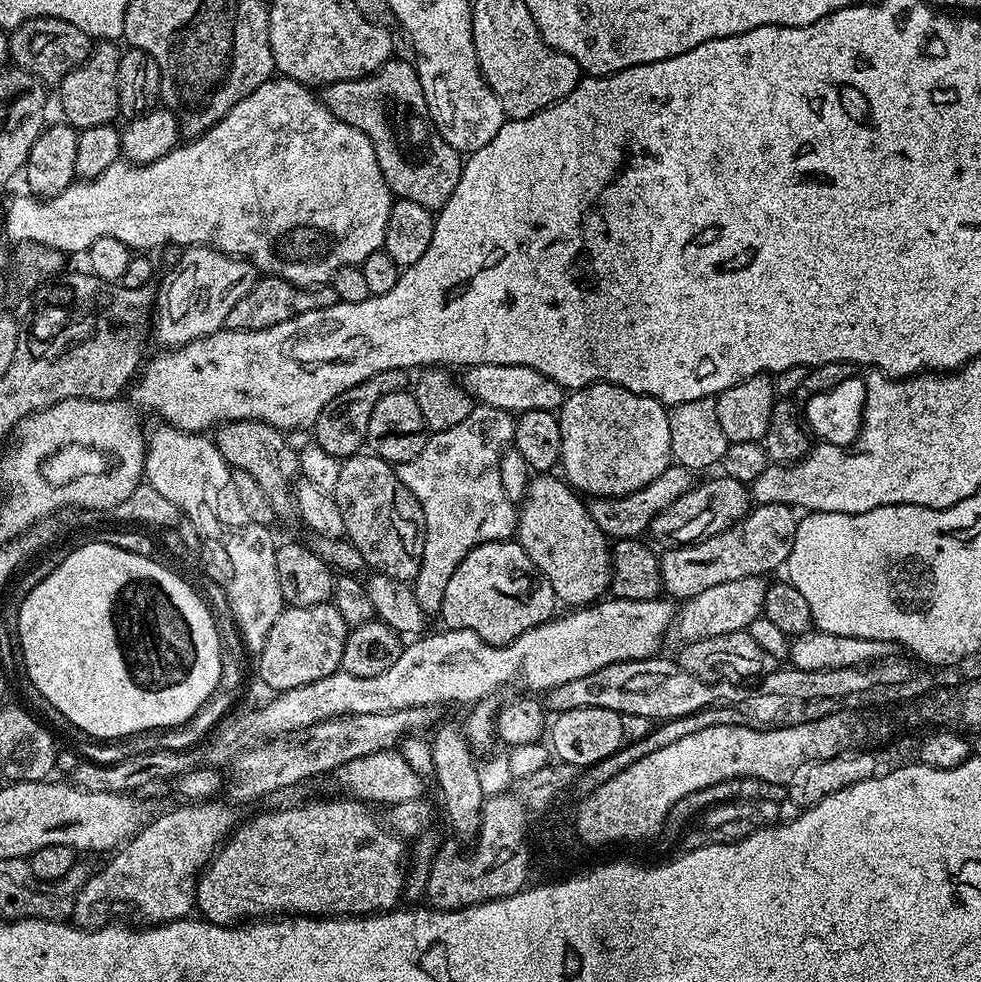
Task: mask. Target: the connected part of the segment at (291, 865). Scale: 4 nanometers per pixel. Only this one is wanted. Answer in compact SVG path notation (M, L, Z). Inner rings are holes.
M343 799L312 800L297 808L276 808L273 812L260 812L257 816L250 817L245 824L243 821L220 845L204 871L196 877L196 908L199 915L212 924L232 926L253 918L366 917L393 911L405 893L405 841L390 832L365 801Z

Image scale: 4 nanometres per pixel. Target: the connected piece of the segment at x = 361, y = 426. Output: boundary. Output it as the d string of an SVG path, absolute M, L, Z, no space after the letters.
M407 369L384 370L382 374L371 376L366 382L351 387L350 390L331 399L319 412L313 424L312 434L316 438L315 445L337 458L355 455L365 443L366 426L369 425L370 413L374 410L375 402L385 394L405 391L411 382L412 378Z

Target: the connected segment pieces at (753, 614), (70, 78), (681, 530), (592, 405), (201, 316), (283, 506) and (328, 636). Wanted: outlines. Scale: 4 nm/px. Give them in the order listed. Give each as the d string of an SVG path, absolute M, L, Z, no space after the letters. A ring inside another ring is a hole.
M747 576L742 579L734 579L731 582L722 582L721 585L710 586L702 593L689 597L683 604L684 608L679 609L676 618L676 631L683 639L683 643L692 643L698 640L704 640L706 637L720 637L722 634L736 633L745 631L750 622L756 621L760 615L763 615L766 590L769 583L764 576Z
M112 42L93 43L91 54L60 79L58 91L60 91L60 108L64 111L63 119L77 130L112 124L120 116L118 66L122 52L114 45L116 44Z
M717 474L713 480L699 484L683 492L674 503L666 506L666 510L662 510L652 519L650 536L653 536L658 543L664 544L663 546L679 546L706 540L709 536L725 532L749 512L750 492L742 482Z
M601 382L569 391L558 409L562 432L559 467L564 468L563 479L577 493L589 492L589 497L592 498L625 496L634 490L642 490L673 463L668 414L669 409L660 401L642 394L634 394L618 384Z
M188 246L181 252L180 261L165 274L154 292L156 340L168 350L221 331L234 302L246 298L258 279L256 267L246 258L225 256L211 246Z
M230 420L219 425L214 432L215 446L224 461L232 468L246 470L246 474L250 474L250 478L254 478L254 482L262 486L262 490L268 495L268 501L280 514L293 511L294 492L290 485L300 471L297 449L292 449L284 436L287 435L281 429L261 420Z
M331 602L297 608L285 606L278 618L274 618L274 626L270 626L270 634L264 636L264 645L258 654L256 672L261 682L278 693L334 674L340 668L349 631L350 625Z

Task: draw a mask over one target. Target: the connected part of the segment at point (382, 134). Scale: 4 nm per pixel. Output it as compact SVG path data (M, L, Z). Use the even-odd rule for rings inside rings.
M393 58L369 76L323 85L322 99L330 114L334 114L334 118L362 130L362 134L370 138L374 154L378 158L378 166L390 186L393 197L439 210L448 201L450 194L454 194L454 186L458 186L460 177L462 156L454 150L454 146L444 141L440 131L426 115L428 103L422 94L422 82L416 73L415 63L408 61L407 64L404 60Z

